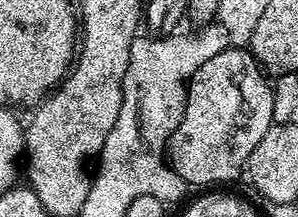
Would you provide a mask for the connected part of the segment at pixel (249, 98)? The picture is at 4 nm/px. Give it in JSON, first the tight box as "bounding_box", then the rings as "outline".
{"bounding_box":[168,45,274,189],"outline":[[[230,45],[194,71],[188,81],[182,120],[168,141],[170,167],[188,185],[201,187],[197,189],[225,185],[221,183],[229,183],[240,175],[242,178],[251,149],[259,145],[263,133],[274,124],[270,80],[253,52],[241,47]]]}

